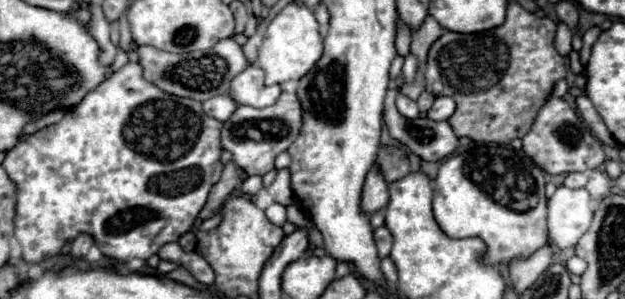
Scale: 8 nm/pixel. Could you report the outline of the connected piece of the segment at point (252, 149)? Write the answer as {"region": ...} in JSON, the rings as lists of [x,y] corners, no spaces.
{"region":[[[281,93],[277,103],[265,109],[239,105],[221,129],[221,147],[233,153],[237,167],[241,167],[247,175],[265,175],[273,169],[275,157],[285,151],[293,143],[293,139],[297,139],[299,129],[301,103],[297,103],[297,97],[293,93]]]}

